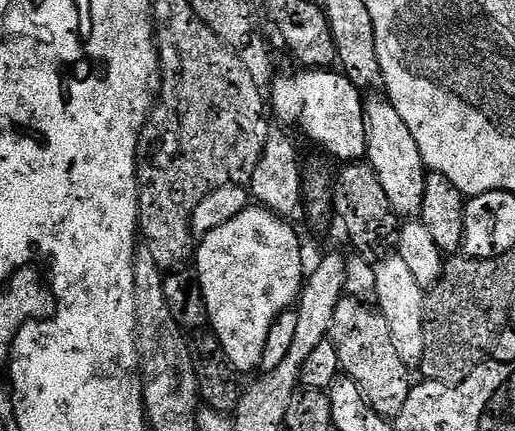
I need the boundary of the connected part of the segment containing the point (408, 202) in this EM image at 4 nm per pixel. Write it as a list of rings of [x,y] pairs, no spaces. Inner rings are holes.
[[[363,97],[363,120],[366,140],[366,160],[376,171],[380,186],[397,213],[419,207],[426,185],[426,167],[416,138],[387,97]]]

